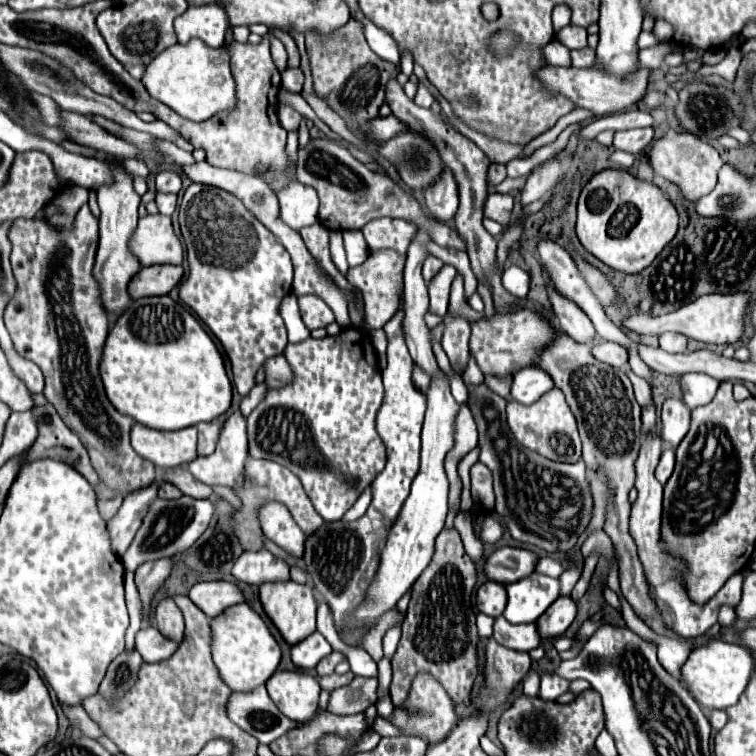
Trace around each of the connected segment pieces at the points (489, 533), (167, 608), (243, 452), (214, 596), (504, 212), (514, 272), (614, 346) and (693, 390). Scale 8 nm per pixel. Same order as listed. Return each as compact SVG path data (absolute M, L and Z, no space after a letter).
M486 515L484 525L482 525L482 537L480 539L486 541L486 543L496 543L502 537L502 533L504 533L504 527L500 525L500 521L494 519L492 515Z
M164 597L156 607L156 627L166 639L176 641L180 645L184 635L184 619L176 603L168 597Z
M240 411L224 419L216 451L210 457L198 457L186 469L206 485L242 485L244 461L248 459L246 419Z
M200 581L190 589L188 597L208 617L216 617L230 605L244 601L244 595L238 585L228 581Z
M500 193L490 195L484 205L484 215L498 221L502 227L508 227L512 219L512 205L514 205L512 195L500 195Z
M510 267L510 279L502 279L502 283L512 295L526 297L528 287L530 287L530 277L520 267Z
M602 341L598 345L592 347L592 355L602 361L602 363L608 363L610 367L622 367L628 363L628 351L618 345L618 343L612 343L612 341Z
M684 373L680 377L680 387L682 387L682 399L684 403L694 409L700 405L706 405L716 389L718 389L718 381L706 373Z

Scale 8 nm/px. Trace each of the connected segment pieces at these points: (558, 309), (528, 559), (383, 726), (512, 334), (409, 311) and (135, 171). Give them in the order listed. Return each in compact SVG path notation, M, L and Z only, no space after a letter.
M546 279L546 291L552 303L552 311L556 315L556 319L560 321L560 327L564 333L568 333L574 341L592 345L596 329L592 325L592 321L588 319L588 315L568 297L564 297L562 293L558 293L552 283Z
M500 547L490 553L484 561L484 575L488 581L498 581L502 585L514 583L530 575L536 567L536 555L518 547Z
M378 715L373 723L373 729L381 735L381 737L397 737L400 736L400 730L394 727L388 720Z
M522 309L512 315L494 315L492 319L480 319L472 323L470 349L484 375L506 377L516 369L530 367L538 361L538 351L544 349L554 339L554 329L544 317L538 317L532 309Z
M418 231L416 233L416 241L408 247L408 257L406 257L406 267L404 267L404 319L402 319L402 331L404 331L404 341L408 345L408 351L412 355L412 361L416 365L420 365L422 369L428 371L430 377L434 377L438 373L438 365L432 353L432 345L430 345L430 329L424 323L424 315L428 311L428 289L426 283L422 279L422 261L428 255L428 251L424 249L424 243L428 241L428 233L426 231Z
M122 159L120 163L122 163L124 169L126 169L128 173L132 173L134 177L136 177L136 175L140 175L140 177L146 177L146 175L148 175L148 167L142 165L142 163L132 163L132 161L128 161L128 159Z

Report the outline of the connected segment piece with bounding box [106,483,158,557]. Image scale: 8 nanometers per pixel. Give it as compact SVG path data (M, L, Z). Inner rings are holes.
M152 483L152 487L144 487L136 493L130 493L128 497L124 497L124 503L118 509L116 517L112 517L106 523L112 551L118 557L122 557L124 551L128 549L128 545L132 543L148 505L156 499L156 489L158 489L158 483Z

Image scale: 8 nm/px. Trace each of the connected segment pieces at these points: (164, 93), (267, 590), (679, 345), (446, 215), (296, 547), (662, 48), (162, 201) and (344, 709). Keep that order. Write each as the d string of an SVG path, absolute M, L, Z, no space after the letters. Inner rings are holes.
M192 39L184 45L176 43L164 49L152 59L140 81L154 99L192 121L204 121L218 111L232 109L236 97L226 49L212 49L200 39Z
M294 581L288 583L264 583L258 591L262 609L270 617L270 621L276 625L280 635L288 645L296 645L300 639L306 639L316 631L316 601L312 595L312 589L308 585L300 585Z
M664 333L664 335L660 335L660 349L668 351L668 353L684 353L686 337L680 333Z
M444 167L444 173L440 173L440 179L436 179L434 185L428 185L424 195L426 195L426 207L430 209L430 215L434 219L448 221L456 215L458 189L454 173L448 167Z
M272 501L262 505L260 523L262 523L264 535L270 541L274 541L278 547L288 551L296 559L302 557L306 535L296 525L296 521L292 521L292 515L288 513L288 509L284 509L284 505L272 503Z
M665 43L650 47L650 49L642 49L638 53L638 69L658 69L663 67L665 56L670 53L670 48Z
M158 193L158 195L156 195L156 205L158 205L158 213L170 217L172 213L174 213L174 209L176 209L176 195Z
M354 677L354 681L346 687L340 687L330 693L328 711L334 715L354 715L364 713L366 707L376 703L376 679L368 677Z

